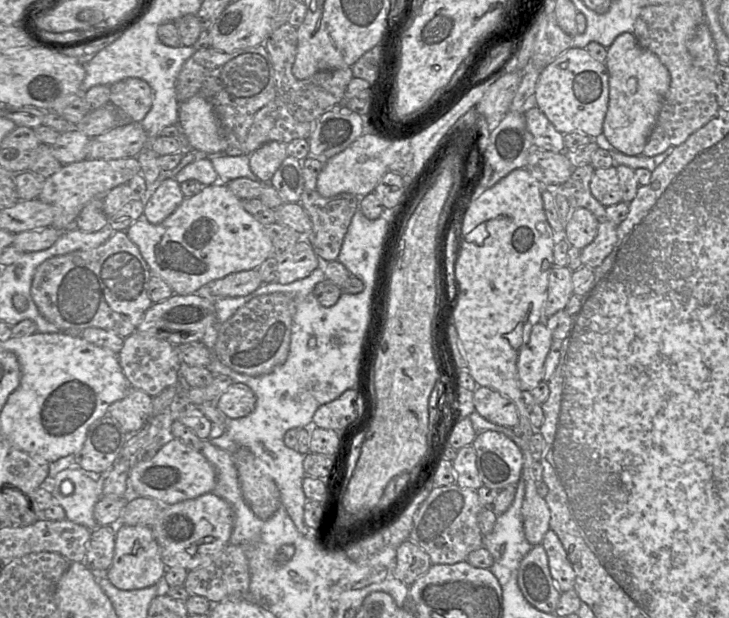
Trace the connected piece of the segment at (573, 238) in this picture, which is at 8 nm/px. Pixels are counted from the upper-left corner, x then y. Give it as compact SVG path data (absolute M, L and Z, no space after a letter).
M573 208L567 219L562 236L570 246L583 249L597 235L600 220L585 208Z

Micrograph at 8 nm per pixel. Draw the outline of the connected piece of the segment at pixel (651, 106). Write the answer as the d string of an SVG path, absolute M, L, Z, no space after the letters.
M633 33L620 34L607 49L605 66L609 74L608 109L603 122L602 142L607 141L613 148L628 156L638 156L656 124L665 94L670 86L670 74L660 59L651 51L642 48Z

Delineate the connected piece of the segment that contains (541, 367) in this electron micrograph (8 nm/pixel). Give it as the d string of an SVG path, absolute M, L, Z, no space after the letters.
M545 322L533 325L528 341L517 358L517 378L521 391L531 391L544 381L545 360L552 340Z

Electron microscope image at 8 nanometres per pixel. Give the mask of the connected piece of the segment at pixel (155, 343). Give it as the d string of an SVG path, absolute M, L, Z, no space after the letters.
M135 331L124 339L118 358L130 385L144 391L151 397L157 396L164 389L179 382L181 389L183 389L184 382L180 376L182 362L176 353L175 345L166 340Z

